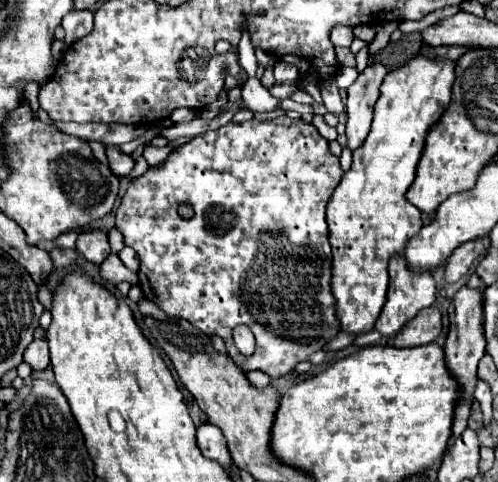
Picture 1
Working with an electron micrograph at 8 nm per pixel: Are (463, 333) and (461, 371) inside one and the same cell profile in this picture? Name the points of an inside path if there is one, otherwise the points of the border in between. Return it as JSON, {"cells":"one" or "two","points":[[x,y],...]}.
{"cells":"one","points":[[463,352]]}

